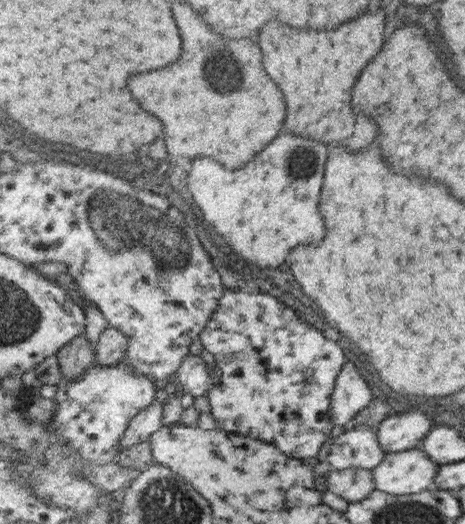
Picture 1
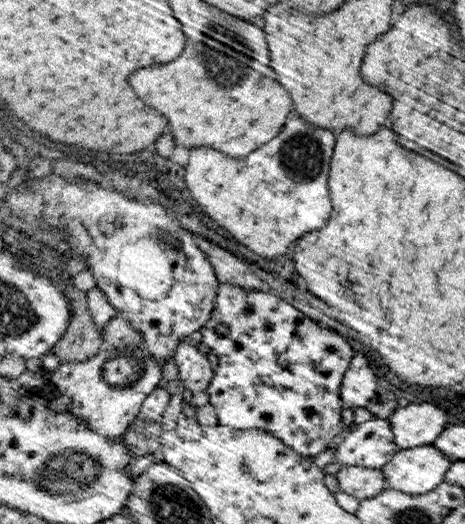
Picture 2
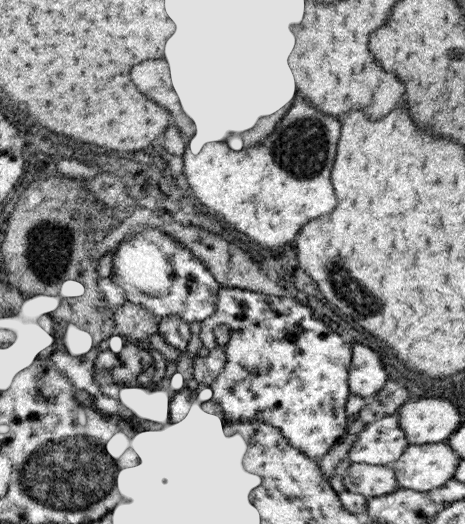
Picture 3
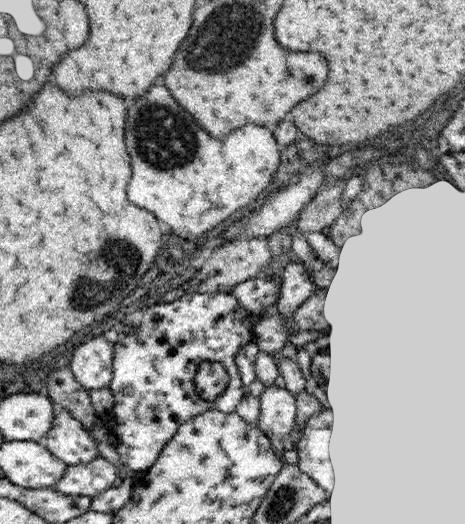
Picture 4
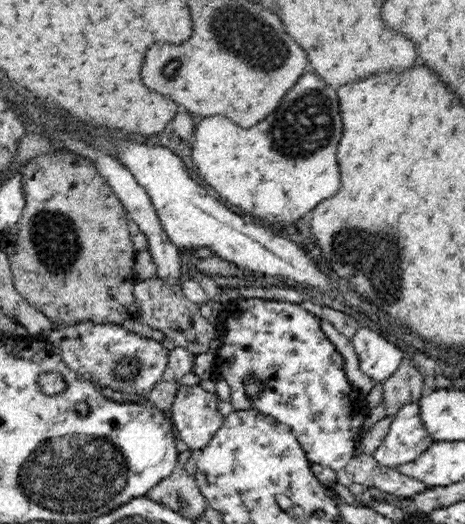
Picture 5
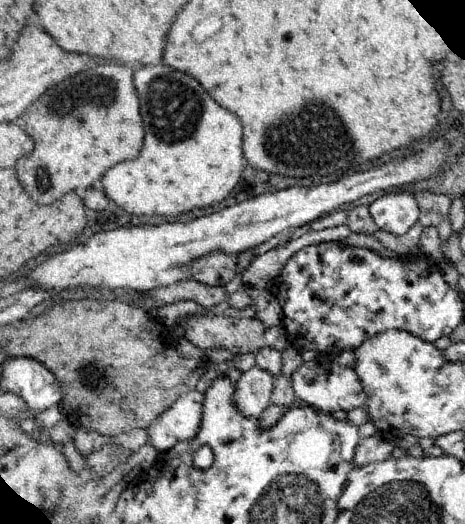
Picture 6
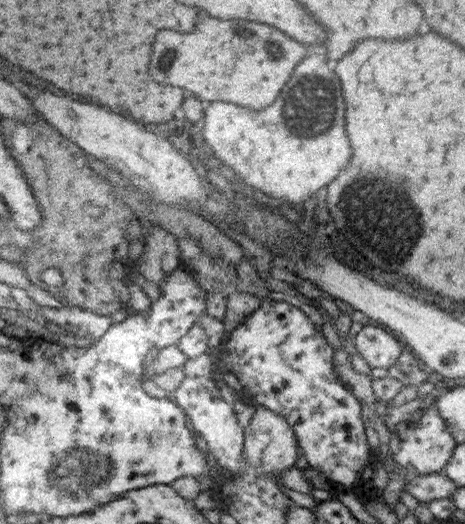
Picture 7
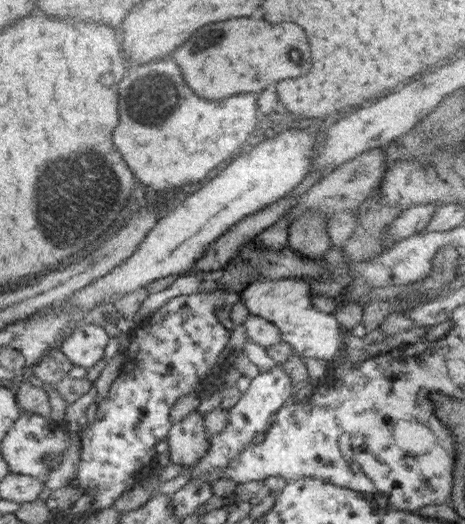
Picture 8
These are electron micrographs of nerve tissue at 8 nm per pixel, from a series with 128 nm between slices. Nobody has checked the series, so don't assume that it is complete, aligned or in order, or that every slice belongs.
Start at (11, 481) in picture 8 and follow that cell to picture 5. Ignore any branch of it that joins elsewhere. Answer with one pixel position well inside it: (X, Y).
(364, 469)

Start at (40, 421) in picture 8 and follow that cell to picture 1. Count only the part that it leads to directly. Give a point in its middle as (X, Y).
(360, 448)

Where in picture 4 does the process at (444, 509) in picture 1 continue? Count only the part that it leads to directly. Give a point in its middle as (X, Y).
(48, 504)

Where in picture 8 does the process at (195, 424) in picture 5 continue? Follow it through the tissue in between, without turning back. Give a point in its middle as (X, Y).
(269, 390)

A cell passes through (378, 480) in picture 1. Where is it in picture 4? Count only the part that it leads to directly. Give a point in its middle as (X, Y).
(28, 465)

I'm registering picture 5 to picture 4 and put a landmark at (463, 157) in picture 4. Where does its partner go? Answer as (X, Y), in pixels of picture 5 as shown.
(1, 157)

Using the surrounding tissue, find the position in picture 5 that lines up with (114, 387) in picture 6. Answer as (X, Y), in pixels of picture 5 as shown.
(60, 257)

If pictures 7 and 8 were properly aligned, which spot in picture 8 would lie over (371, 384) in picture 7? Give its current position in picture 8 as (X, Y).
(93, 384)

